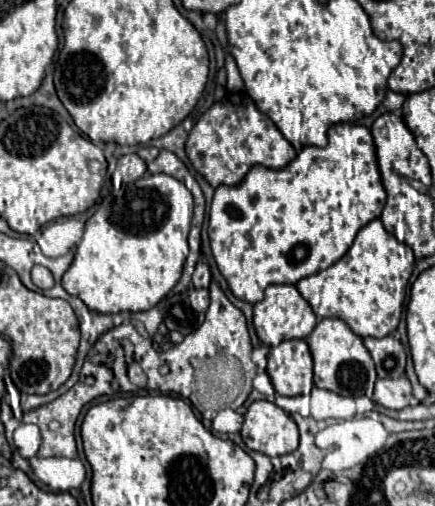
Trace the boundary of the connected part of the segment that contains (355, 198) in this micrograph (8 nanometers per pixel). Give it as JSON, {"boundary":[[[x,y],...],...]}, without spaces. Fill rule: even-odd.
{"boundary":[[[336,123],[336,125],[332,125],[328,129],[328,143],[326,143],[326,147],[314,147],[314,145],[304,147],[282,169],[268,169],[268,167],[262,167],[262,165],[254,165],[238,185],[232,185],[232,187],[230,185],[218,185],[216,187],[214,199],[212,199],[212,205],[210,205],[210,223],[208,223],[208,237],[210,237],[212,255],[214,255],[216,263],[218,263],[220,273],[228,281],[230,291],[238,299],[248,301],[248,303],[254,305],[254,303],[258,303],[264,297],[264,289],[268,285],[274,285],[274,283],[290,283],[290,285],[294,285],[300,279],[304,279],[308,275],[314,275],[318,271],[324,271],[330,265],[334,265],[350,249],[356,233],[366,223],[370,223],[372,219],[378,219],[380,217],[380,213],[384,209],[384,203],[386,203],[386,191],[384,191],[382,181],[380,181],[380,175],[378,175],[378,163],[374,159],[374,141],[372,141],[370,129],[364,127],[364,125],[356,125],[356,123]]]}

